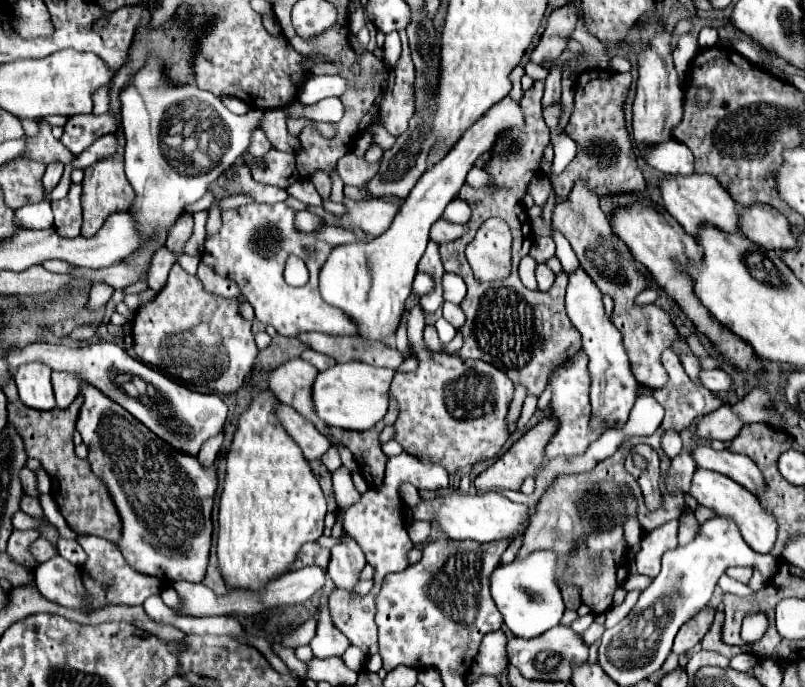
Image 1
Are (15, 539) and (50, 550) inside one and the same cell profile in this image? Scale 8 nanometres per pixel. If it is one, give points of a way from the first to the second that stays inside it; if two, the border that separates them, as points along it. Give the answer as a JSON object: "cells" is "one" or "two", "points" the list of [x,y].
{"cells":"two","points":[[37,564],[34,561],[34,558],[31,556],[30,549],[33,545],[33,542],[36,541],[38,537],[41,536]]}

